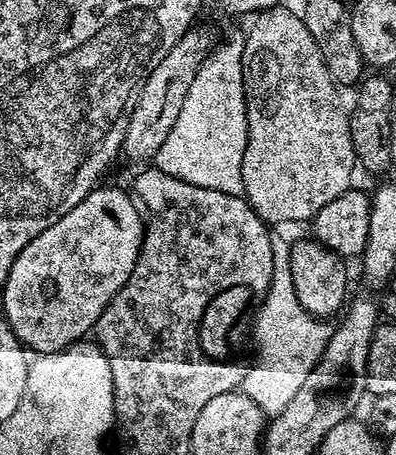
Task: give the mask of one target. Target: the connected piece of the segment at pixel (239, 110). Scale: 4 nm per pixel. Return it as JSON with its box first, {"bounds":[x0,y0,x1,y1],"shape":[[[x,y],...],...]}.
{"bounds":[153,40,247,187],"shape":[[[237,40],[218,49],[219,46],[197,71],[197,79],[193,79],[193,87],[189,87],[185,95],[181,115],[177,115],[177,123],[173,123],[169,135],[161,143],[153,161],[161,171],[180,177],[182,181],[188,181],[194,185],[239,187],[243,183],[241,163],[247,146],[247,104],[243,94],[243,46]]]}

